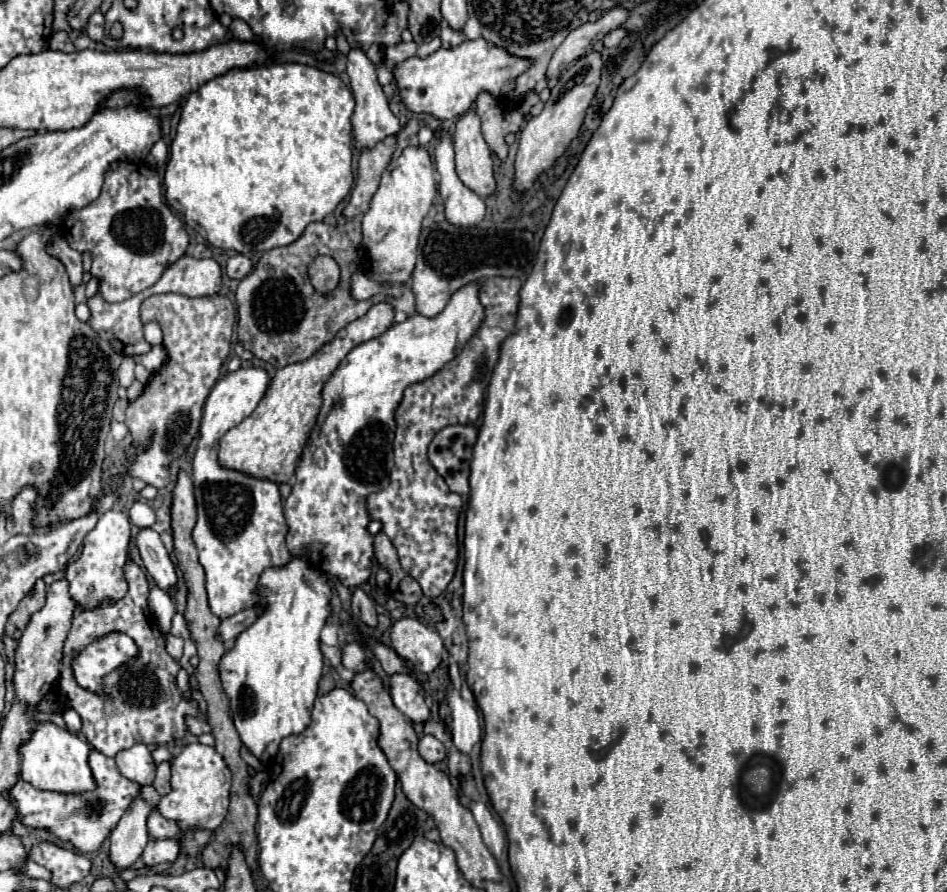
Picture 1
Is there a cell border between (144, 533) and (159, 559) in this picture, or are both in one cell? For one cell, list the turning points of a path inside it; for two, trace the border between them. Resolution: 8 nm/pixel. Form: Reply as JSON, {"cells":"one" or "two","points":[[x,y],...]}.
{"cells":"one","points":[[160,552]]}

